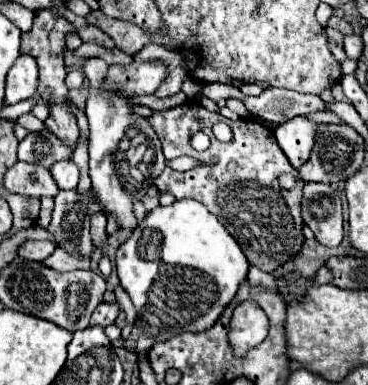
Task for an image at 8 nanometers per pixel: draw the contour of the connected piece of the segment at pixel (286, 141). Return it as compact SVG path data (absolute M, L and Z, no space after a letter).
M295 116L275 128L275 138L281 150L287 154L293 168L303 166L311 156L319 124L307 120L307 116Z

